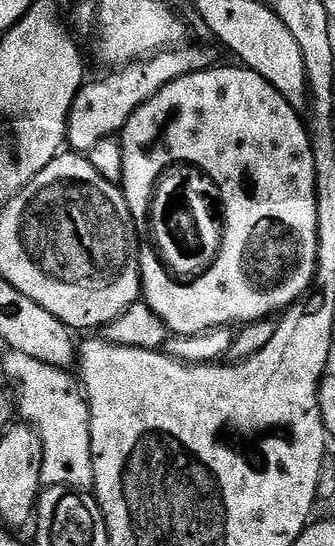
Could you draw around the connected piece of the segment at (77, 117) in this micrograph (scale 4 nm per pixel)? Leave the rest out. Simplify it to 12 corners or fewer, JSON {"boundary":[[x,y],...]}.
{"boundary":[[189,43],[86,80],[69,112],[82,155],[120,134],[167,83],[214,68]]}

